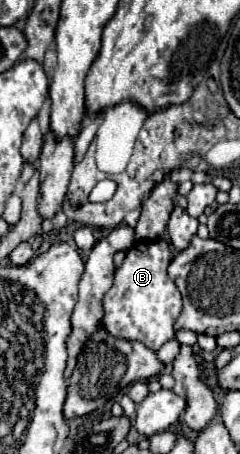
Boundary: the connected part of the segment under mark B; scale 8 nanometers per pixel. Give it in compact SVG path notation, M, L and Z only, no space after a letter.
M159 238L159 240L139 240L133 244L127 254L123 264L115 270L115 280L111 290L103 296L103 328L115 336L115 338L125 338L125 340L139 340L151 350L159 350L165 342L175 338L175 320L181 312L181 296L171 278L167 276L167 266L171 262L171 250L169 250L169 240Z

